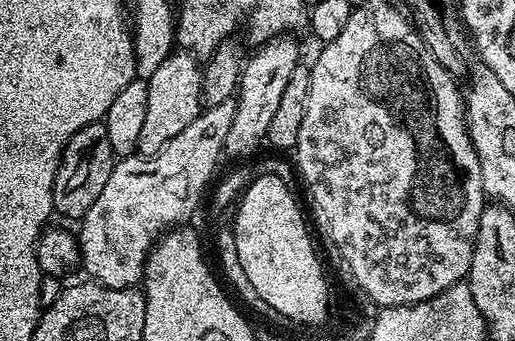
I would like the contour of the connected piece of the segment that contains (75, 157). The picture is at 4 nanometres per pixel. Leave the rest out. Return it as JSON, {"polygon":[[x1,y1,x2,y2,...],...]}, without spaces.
{"polygon":[[96,121,87,127,79,127,79,131,75,131,75,135,71,135,71,139,65,144,65,150,57,163,53,184,54,210,65,217,85,217,87,211,91,211,91,203,95,203,95,198,102,193,114,164,111,135,107,135,105,124]]}

